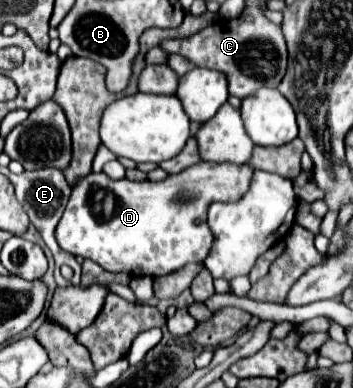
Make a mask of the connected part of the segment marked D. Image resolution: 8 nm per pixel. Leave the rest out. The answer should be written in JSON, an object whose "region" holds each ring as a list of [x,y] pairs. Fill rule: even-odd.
{"region":[[[201,162],[185,172],[171,174],[161,182],[131,182],[127,178],[123,180],[111,180],[103,172],[89,174],[77,180],[73,186],[69,204],[65,208],[65,214],[57,226],[57,244],[73,254],[83,256],[93,262],[97,262],[101,268],[109,272],[125,272],[129,276],[165,276],[179,268],[183,268],[189,262],[203,262],[209,254],[209,248],[213,244],[213,232],[207,226],[207,208],[211,202],[235,202],[239,200],[251,182],[253,166],[249,164],[231,164],[231,162]]]}

